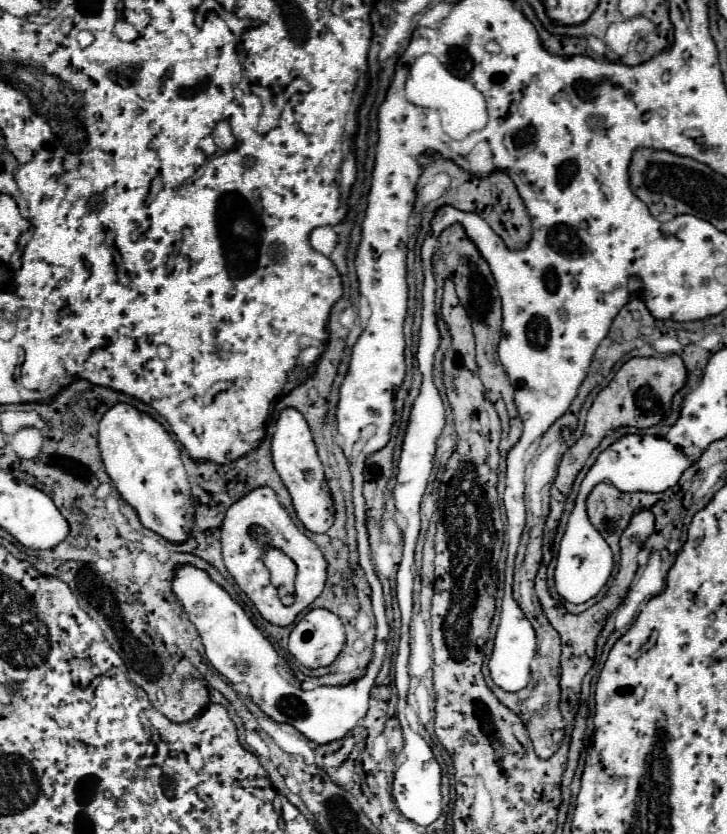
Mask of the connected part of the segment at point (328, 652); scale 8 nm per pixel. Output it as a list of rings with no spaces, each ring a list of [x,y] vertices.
[[[327,609],[309,611],[291,631],[289,653],[305,667],[331,665],[345,645],[341,619]]]

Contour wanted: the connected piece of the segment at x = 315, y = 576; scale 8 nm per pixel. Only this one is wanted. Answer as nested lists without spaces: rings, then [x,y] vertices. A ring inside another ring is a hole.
[[[257,487],[245,497],[241,497],[235,505],[231,505],[225,513],[225,521],[221,527],[221,545],[223,545],[223,561],[227,571],[233,575],[237,585],[245,591],[245,595],[253,601],[257,611],[263,615],[265,621],[285,627],[291,625],[297,615],[307,609],[323,591],[325,587],[325,577],[327,577],[327,561],[321,553],[321,549],[291,521],[289,513],[281,507],[277,493],[269,487]],[[265,491],[265,493],[261,493]],[[253,525],[259,525],[267,531],[273,547],[281,549],[287,557],[291,557],[297,565],[297,579],[295,579],[295,603],[291,607],[283,605],[277,597],[277,589],[271,585],[267,567],[261,561],[261,549],[253,541],[250,529]]]

